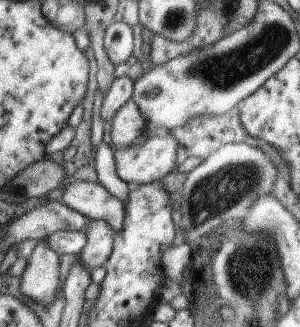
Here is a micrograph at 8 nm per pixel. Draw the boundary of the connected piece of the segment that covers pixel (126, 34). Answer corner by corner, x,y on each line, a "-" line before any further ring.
114,20
104,32
104,47
109,60
116,67
134,60
134,34
131,27

